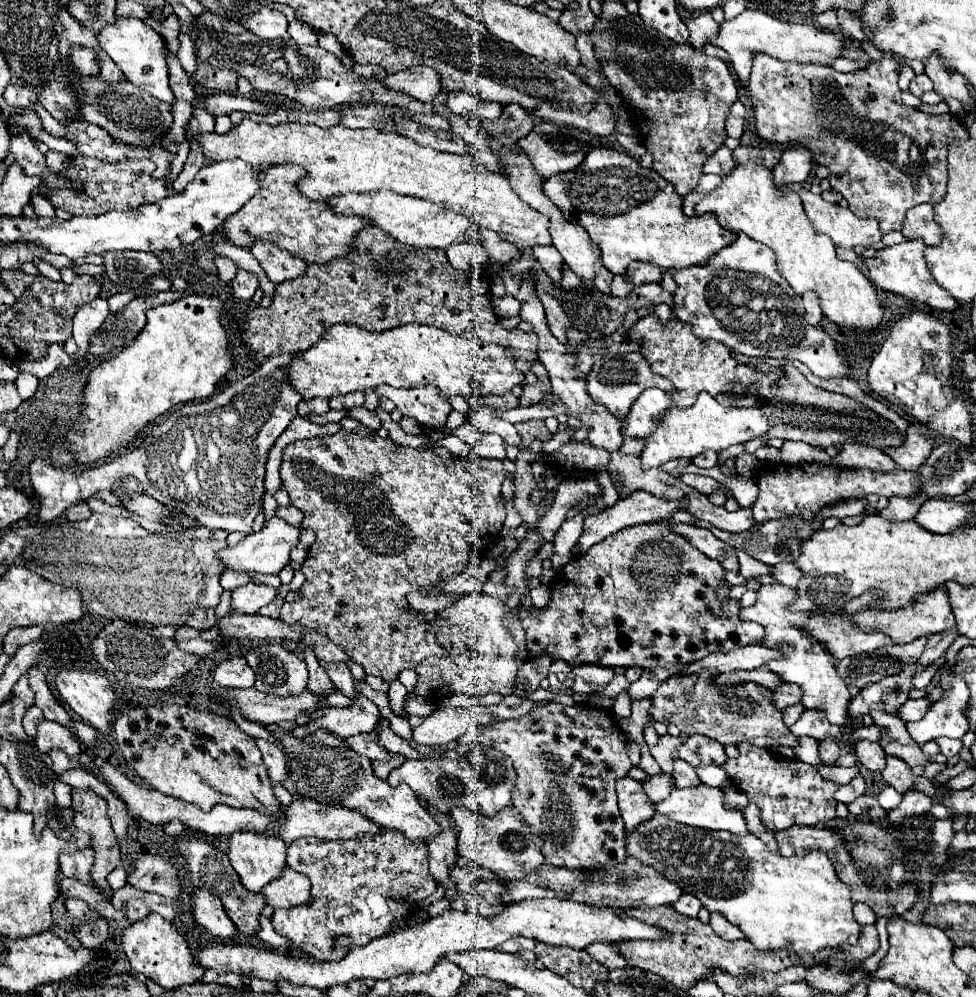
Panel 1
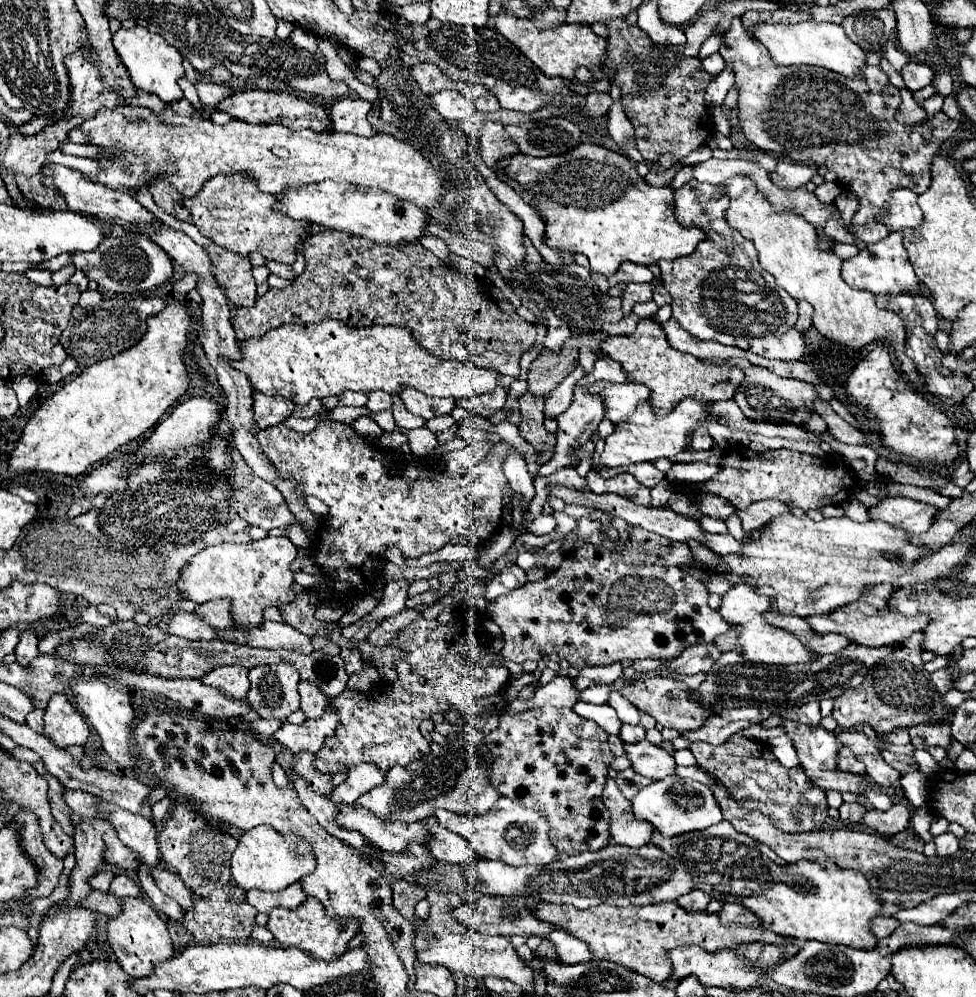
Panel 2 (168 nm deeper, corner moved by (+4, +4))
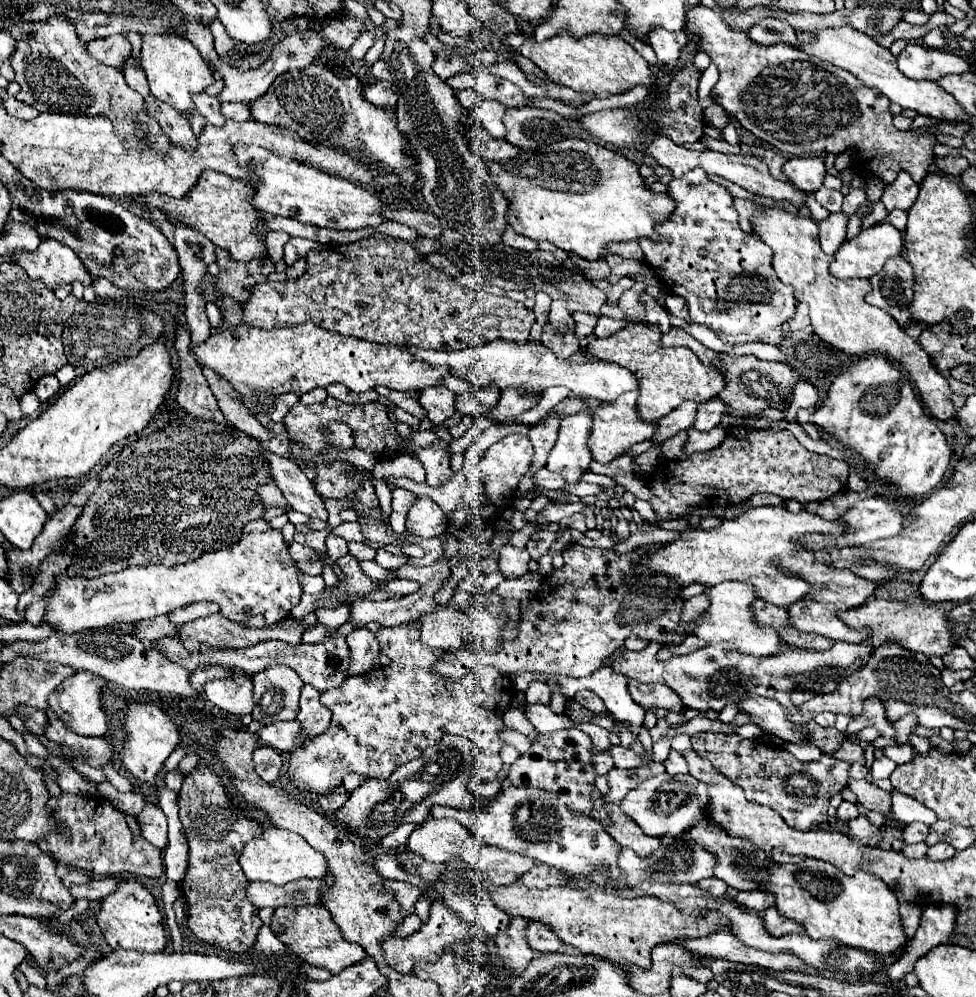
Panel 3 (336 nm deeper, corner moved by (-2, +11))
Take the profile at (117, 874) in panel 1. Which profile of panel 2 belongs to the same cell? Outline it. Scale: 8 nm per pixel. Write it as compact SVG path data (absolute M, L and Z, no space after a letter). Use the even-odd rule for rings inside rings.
M99 871L95 877L91 877L91 879L89 879L89 887L91 887L91 889L99 889L99 891L107 891L107 889L109 889L111 879L113 879L113 873Z

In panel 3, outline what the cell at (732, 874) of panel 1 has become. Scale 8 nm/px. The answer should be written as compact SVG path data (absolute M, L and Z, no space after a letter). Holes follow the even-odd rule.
M713 820L699 822L697 826L693 826L689 830L689 836L697 844L701 844L701 848L705 848L705 850L709 850L711 854L717 856L715 878L725 880L735 890L771 892L775 896L777 912L783 918L789 918L789 920L801 924L813 940L835 938L835 940L839 940L847 946L863 948L867 952L879 952L879 954L895 952L897 948L901 948L907 942L907 936L901 928L901 918L899 918L899 912L897 912L899 902L893 896L893 892L887 888L887 884L877 876L871 876L867 872L857 872L855 876L847 876L843 872L837 872L837 868L833 868L831 864L819 862L815 858L805 858L799 864L777 864L771 858L767 858L767 854L761 852L761 848L755 846L755 842L749 842L745 838L737 838L737 836L729 836L723 828L713 824Z

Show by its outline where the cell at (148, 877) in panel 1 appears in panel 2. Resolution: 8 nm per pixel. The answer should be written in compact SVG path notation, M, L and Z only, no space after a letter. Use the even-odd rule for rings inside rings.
M115 875L111 881L111 887L109 887L109 893L119 895L119 897L139 897L141 889L137 887L137 883L131 877Z

